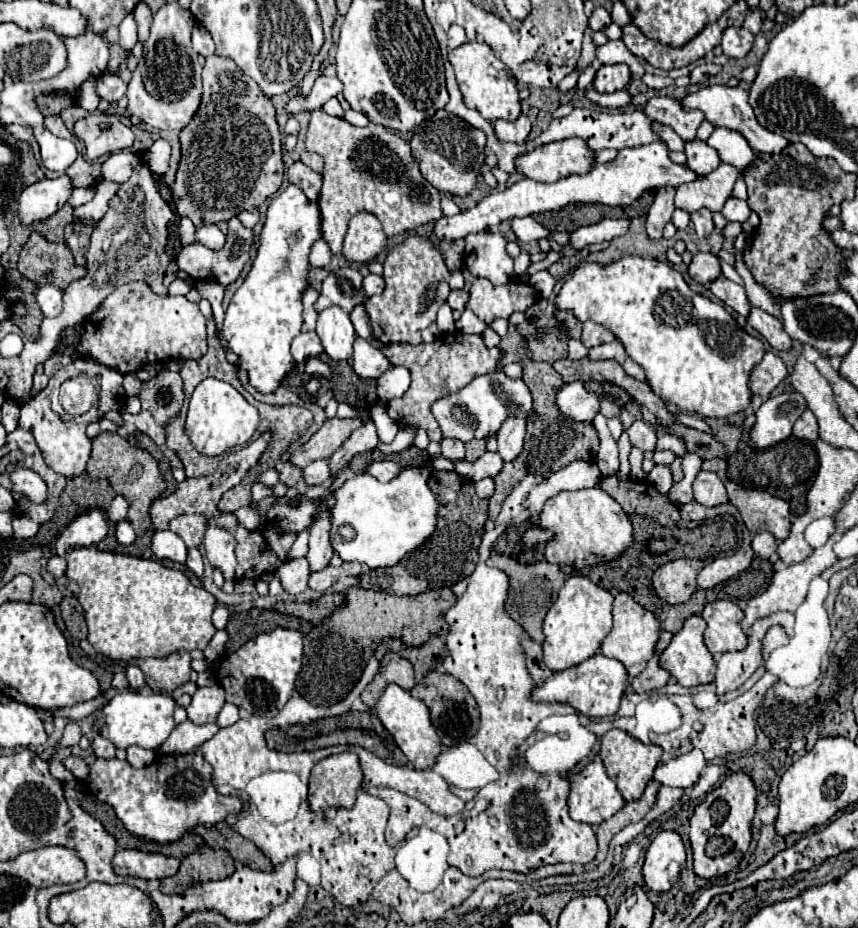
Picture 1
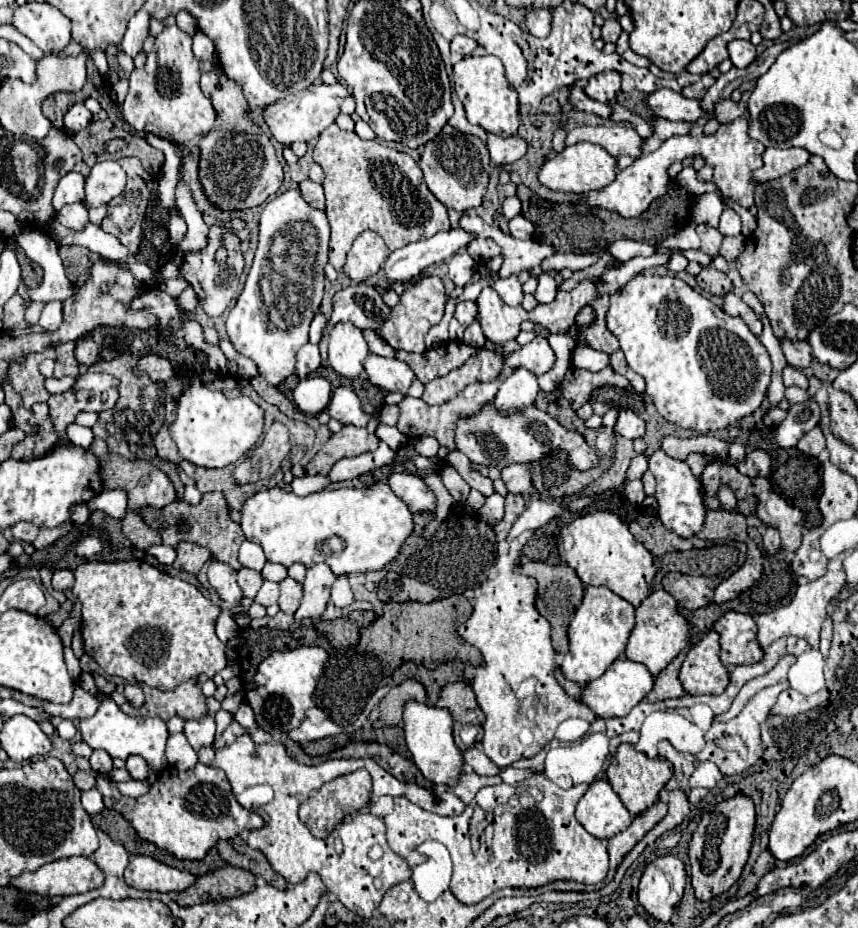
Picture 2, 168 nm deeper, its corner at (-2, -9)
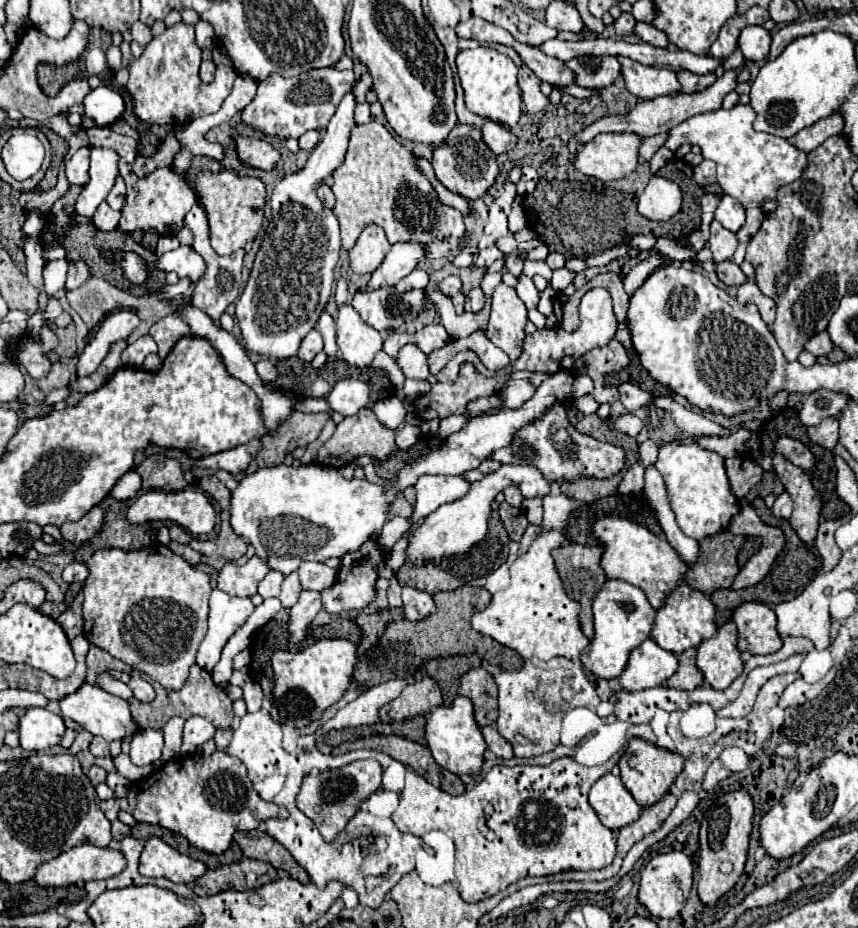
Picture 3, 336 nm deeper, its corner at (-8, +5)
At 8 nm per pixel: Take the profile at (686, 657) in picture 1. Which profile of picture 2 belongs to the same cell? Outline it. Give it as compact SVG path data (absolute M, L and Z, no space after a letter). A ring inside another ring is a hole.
M711 630L699 644L691 646L691 650L687 652L687 658L681 666L681 676L679 676L687 694L691 694L691 696L693 694L713 694L713 696L717 696L727 688L729 672L719 660L719 648L721 648L719 646L719 634L715 630Z

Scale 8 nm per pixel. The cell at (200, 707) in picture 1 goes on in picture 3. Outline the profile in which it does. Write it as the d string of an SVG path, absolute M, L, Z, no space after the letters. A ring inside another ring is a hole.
M191 716L185 720L185 730L183 730L183 746L181 746L181 754L193 754L197 750L197 746L201 746L203 742L211 740L215 734L215 726L201 718L201 716Z

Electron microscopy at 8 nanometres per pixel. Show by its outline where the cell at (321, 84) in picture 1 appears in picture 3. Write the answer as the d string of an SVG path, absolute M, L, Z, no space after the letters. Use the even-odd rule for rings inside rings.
M319 68L309 70L293 78L281 78L279 74L271 74L265 82L259 82L257 96L243 110L243 122L261 130L269 136L279 138L299 138L311 128L325 130L329 118L335 114L341 98L351 92L355 84L353 70L335 70L335 68ZM317 84L323 84L317 88Z

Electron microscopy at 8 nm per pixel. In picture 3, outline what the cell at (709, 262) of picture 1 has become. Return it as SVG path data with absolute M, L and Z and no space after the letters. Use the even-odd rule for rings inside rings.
M725 260L725 262L715 262L715 272L717 272L717 278L727 284L727 286L739 286L743 282L747 282L745 274L741 272L741 268L731 262L731 260Z

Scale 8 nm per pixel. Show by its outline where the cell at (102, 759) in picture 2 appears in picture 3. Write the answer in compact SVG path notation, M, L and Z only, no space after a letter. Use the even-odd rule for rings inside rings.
M95 736L89 750L91 750L93 756L109 756L109 742L101 736Z

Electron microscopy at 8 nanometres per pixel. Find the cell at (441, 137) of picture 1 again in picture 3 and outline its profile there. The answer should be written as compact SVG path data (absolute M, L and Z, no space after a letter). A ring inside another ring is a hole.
M461 122L449 132L447 140L441 146L435 146L431 164L433 164L437 180L447 190L451 190L467 200L475 200L475 198L483 196L495 184L495 178L499 174L495 154L483 142L481 130L473 124L461 124Z

